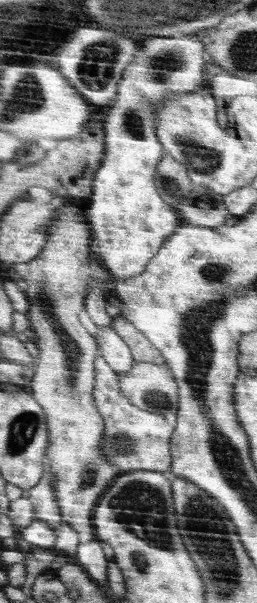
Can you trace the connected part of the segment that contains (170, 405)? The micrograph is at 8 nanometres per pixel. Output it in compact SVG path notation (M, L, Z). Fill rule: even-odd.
M136 362L132 370L119 377L121 391L142 411L176 417L180 405L180 387L166 364Z

